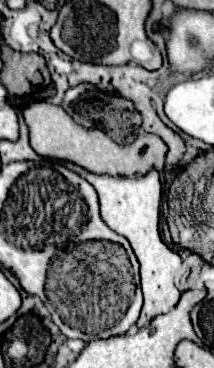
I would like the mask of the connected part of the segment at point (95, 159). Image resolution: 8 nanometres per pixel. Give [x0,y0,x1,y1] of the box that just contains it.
[23,102,167,176]

